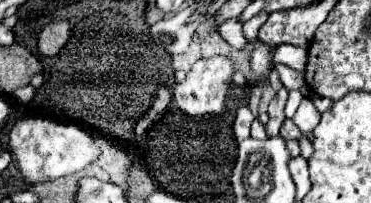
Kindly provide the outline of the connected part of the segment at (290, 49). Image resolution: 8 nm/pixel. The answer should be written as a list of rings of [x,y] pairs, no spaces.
[[[281,44],[275,50],[275,62],[281,62],[297,72],[305,72],[305,62],[307,62],[307,48],[297,48],[289,44]]]

